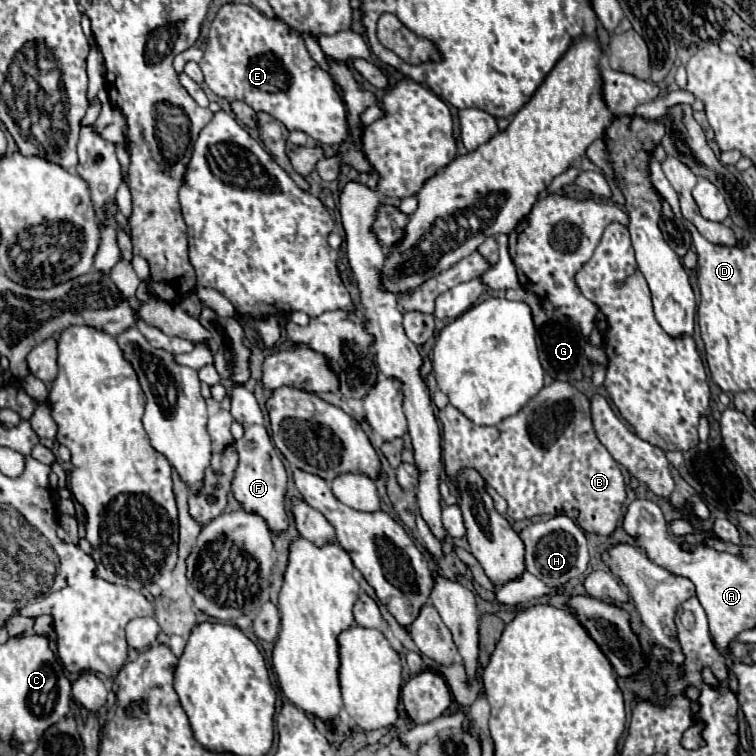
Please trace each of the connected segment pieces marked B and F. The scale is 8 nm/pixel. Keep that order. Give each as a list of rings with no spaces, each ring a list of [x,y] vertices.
[[[553,382],[551,386],[545,386],[535,398],[527,402],[525,408],[519,410],[519,414],[505,418],[495,426],[477,426],[451,404],[441,408],[437,412],[437,418],[441,422],[441,448],[447,474],[453,478],[463,466],[473,466],[479,474],[483,474],[489,486],[507,500],[507,516],[511,516],[513,520],[533,518],[539,514],[557,514],[569,508],[577,508],[577,522],[585,532],[607,536],[615,530],[615,524],[621,518],[621,506],[625,502],[625,480],[613,456],[595,436],[595,430],[591,426],[589,400],[571,384]]]
[[[259,424],[247,426],[243,438],[237,440],[235,448],[239,452],[239,466],[231,484],[235,498],[241,502],[245,510],[255,510],[257,514],[261,514],[265,522],[271,526],[271,532],[285,530],[287,528],[287,512],[285,512],[287,474],[265,426],[259,426]]]

